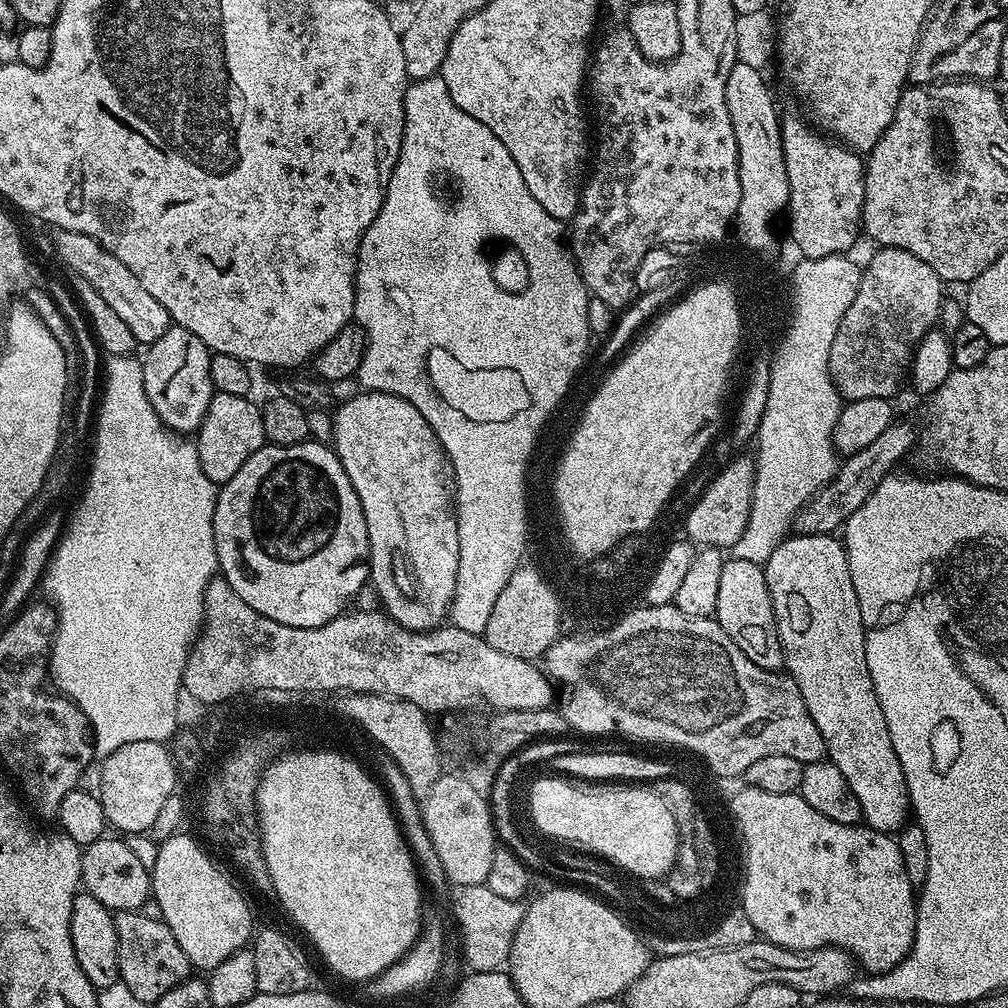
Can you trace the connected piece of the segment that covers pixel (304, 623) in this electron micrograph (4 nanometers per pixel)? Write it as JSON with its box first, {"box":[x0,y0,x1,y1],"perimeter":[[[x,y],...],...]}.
{"box":[214,442,370,628],"perimeter":[[[303,442],[296,445],[276,445],[265,443],[250,458],[246,458],[242,470],[230,478],[220,489],[216,498],[214,510],[214,542],[216,543],[216,563],[223,579],[229,586],[258,614],[270,618],[274,622],[282,622],[282,626],[294,626],[295,628],[313,628],[330,622],[335,616],[343,616],[346,609],[355,601],[356,595],[364,589],[370,580],[368,567],[368,555],[370,554],[370,542],[366,530],[366,518],[362,514],[362,502],[358,502],[358,494],[346,474],[346,470],[340,465],[339,458],[329,445],[319,442]]]}

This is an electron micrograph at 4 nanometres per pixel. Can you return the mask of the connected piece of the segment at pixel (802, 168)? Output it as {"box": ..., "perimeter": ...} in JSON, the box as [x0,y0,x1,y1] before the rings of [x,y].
{"box":[780,119,866,260],"perimeter":[[[785,119],[780,129],[790,184],[788,228],[801,257],[813,260],[839,256],[849,251],[847,248],[862,232],[866,164],[851,148],[845,148],[801,120]]]}

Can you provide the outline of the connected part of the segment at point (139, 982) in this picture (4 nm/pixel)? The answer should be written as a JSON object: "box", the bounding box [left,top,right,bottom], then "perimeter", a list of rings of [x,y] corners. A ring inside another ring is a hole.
{"box":[116,911,194,1006],"perimeter":[[[147,911],[118,912],[116,933],[118,934],[118,966],[120,983],[149,1006],[155,1006],[164,994],[174,990],[193,975],[194,969],[186,958],[186,950],[178,946],[178,938],[169,930],[163,919],[147,916]]]}

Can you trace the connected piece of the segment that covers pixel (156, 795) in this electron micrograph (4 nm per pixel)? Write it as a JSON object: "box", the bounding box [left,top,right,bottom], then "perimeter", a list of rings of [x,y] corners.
{"box":[98,742,178,834],"perimeter":[[[130,742],[103,757],[101,764],[98,795],[109,825],[120,834],[147,833],[162,814],[166,798],[177,791],[178,769],[171,751],[161,742]]]}

